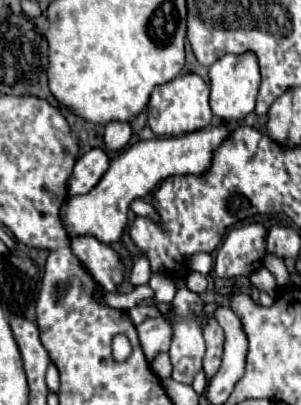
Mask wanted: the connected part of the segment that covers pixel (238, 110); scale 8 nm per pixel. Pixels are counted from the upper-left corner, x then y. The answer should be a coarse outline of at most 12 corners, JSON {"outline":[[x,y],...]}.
{"outline":[[255,53],[223,55],[209,67],[211,109],[243,121],[261,83]]}

